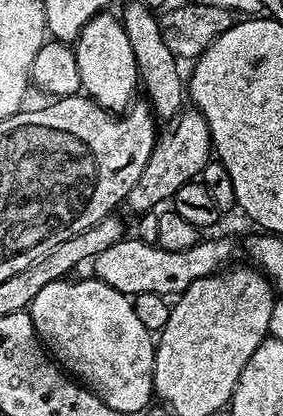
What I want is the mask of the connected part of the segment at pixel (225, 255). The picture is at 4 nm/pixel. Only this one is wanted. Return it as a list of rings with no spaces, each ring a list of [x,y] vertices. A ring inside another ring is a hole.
[[[124,237],[104,249],[91,260],[92,274],[102,279],[111,289],[127,296],[155,293],[166,297],[176,297],[191,285],[191,281],[199,281],[203,277],[214,274],[226,265],[232,264],[233,243],[229,239],[202,238],[191,249],[183,249],[183,253],[171,253],[156,245],[145,244],[138,237]]]

